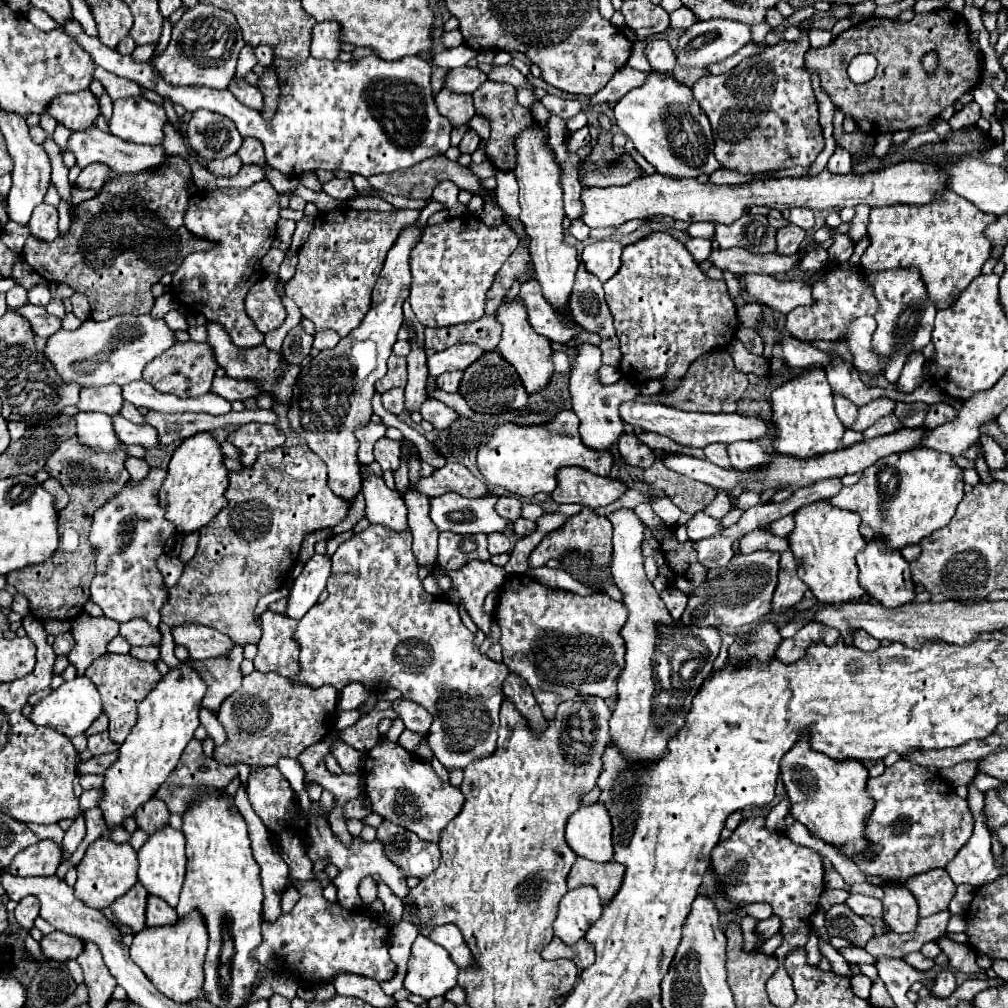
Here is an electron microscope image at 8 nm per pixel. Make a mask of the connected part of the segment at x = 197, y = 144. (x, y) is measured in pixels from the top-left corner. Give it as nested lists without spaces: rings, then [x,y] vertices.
[[[202,109],[192,113],[186,137],[190,147],[208,161],[234,155],[242,145],[242,137],[228,117]]]

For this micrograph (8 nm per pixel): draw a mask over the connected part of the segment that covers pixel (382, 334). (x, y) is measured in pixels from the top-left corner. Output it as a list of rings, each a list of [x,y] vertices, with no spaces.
[[[414,225],[404,227],[386,257],[372,293],[368,315],[360,327],[340,339],[334,349],[320,351],[306,367],[302,367],[288,409],[292,429],[304,437],[308,447],[326,463],[328,487],[350,505],[360,491],[360,461],[356,455],[358,441],[354,431],[360,425],[366,425],[372,417],[374,383],[386,375],[386,361],[396,343],[396,333],[402,327],[402,303],[410,293],[410,249],[420,239],[420,233],[422,231]]]

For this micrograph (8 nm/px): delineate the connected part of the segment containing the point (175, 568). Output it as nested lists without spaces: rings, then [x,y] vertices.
[[[162,555],[162,557],[158,557],[158,569],[160,569],[160,573],[162,573],[162,577],[164,577],[164,583],[168,585],[168,587],[174,587],[176,585],[176,581],[180,579],[180,575],[182,575],[182,571],[184,571],[184,565],[182,565],[182,561],[178,559],[172,559],[172,557],[168,557],[168,555]]]

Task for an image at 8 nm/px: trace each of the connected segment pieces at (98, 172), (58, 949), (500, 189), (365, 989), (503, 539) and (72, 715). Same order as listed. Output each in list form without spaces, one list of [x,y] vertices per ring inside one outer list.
[[[92,163],[92,165],[82,169],[82,173],[78,175],[74,187],[78,187],[78,189],[96,189],[98,191],[104,185],[104,177],[108,175],[108,171],[110,169],[106,165]]]
[[[54,931],[42,939],[40,947],[46,957],[54,961],[68,961],[68,959],[76,959],[84,951],[84,941],[78,937],[66,935],[62,931]]]
[[[498,171],[496,173],[496,199],[500,209],[510,215],[512,219],[518,219],[520,215],[520,205],[518,205],[518,185],[516,185],[516,177],[514,173],[506,173],[506,171]]]
[[[336,973],[332,977],[332,985],[336,987],[336,993],[358,997],[374,1007],[392,1007],[394,1003],[394,999],[380,989],[380,983],[370,977],[360,977],[354,973]]]
[[[490,533],[488,535],[488,551],[490,555],[498,555],[498,553],[510,553],[512,545],[506,533]]]
[[[76,677],[72,681],[62,683],[48,697],[38,701],[32,707],[32,713],[28,719],[38,727],[52,727],[58,733],[72,739],[76,735],[82,735],[100,713],[102,713],[102,701],[100,701],[100,693],[98,693],[96,685],[88,677]]]

